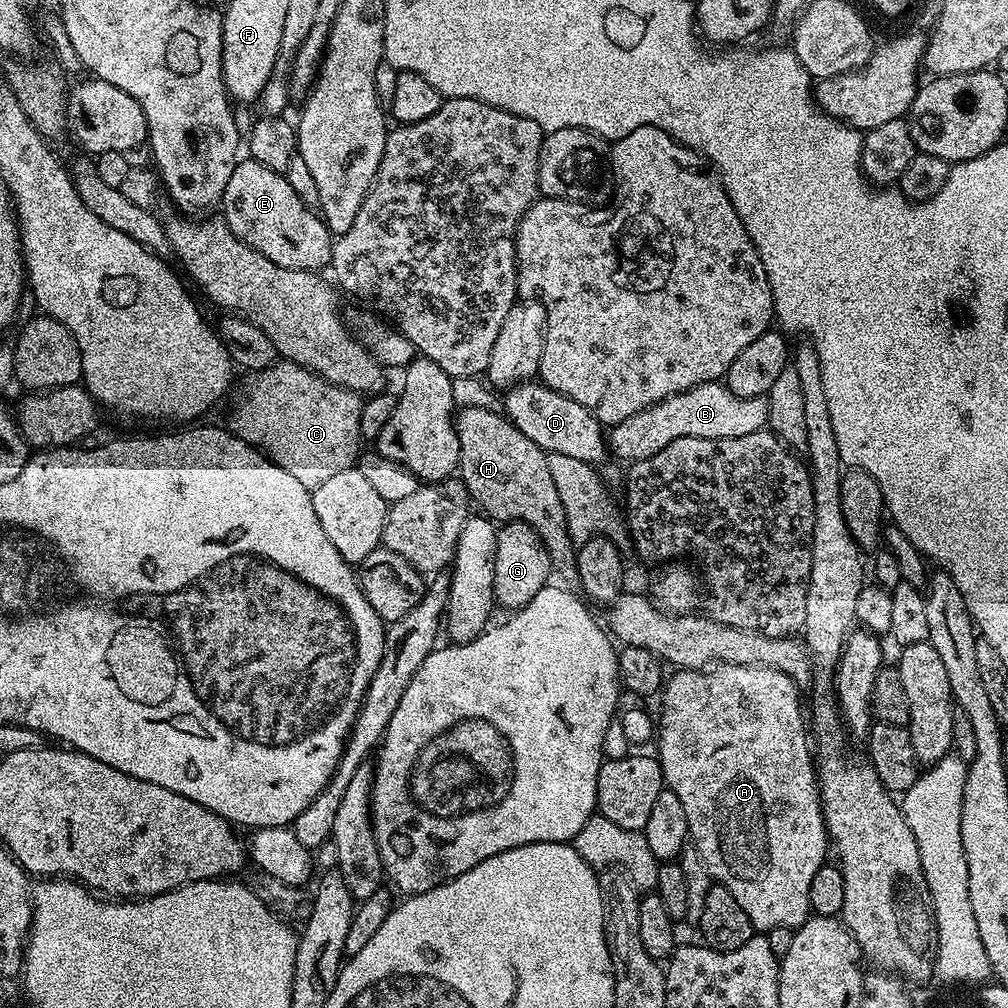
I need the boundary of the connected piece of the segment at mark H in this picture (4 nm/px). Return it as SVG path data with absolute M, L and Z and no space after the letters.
M461 407L454 423L460 447L458 476L468 487L469 497L475 503L477 500L493 521L521 520L529 524L542 538L553 569L557 573L575 573L576 552L567 532L562 501L547 466L549 453L534 446L534 442L499 411Z

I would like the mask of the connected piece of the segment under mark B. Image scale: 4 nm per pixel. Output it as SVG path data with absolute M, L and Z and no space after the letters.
M713 382L688 388L661 400L659 404L642 409L638 414L626 418L626 422L611 425L606 444L611 455L613 452L620 460L635 462L658 454L658 450L670 446L674 438L742 438L746 434L761 431L767 423L768 402L765 397L738 398L727 383Z

